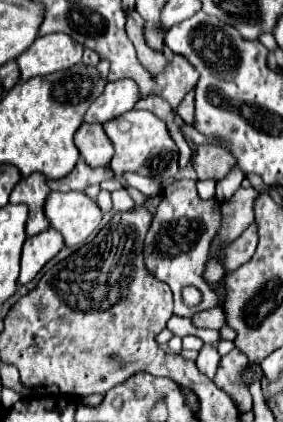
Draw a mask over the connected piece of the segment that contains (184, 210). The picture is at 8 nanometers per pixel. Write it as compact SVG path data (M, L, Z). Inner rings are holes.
M181 179L181 181L169 183L163 189L161 203L157 205L157 213L153 215L151 227L145 237L143 255L145 255L145 265L147 265L149 273L153 273L159 281L163 281L171 287L171 291L175 295L175 315L179 315L179 317L193 317L195 313L207 311L217 305L219 295L203 281L201 275L203 275L203 269L205 269L205 263L209 257L211 239L215 237L219 225L221 225L219 205L213 199L209 199L209 201L199 199L195 181ZM187 285L193 285L199 291L203 291L201 305L195 305L195 307L183 305L181 289Z

